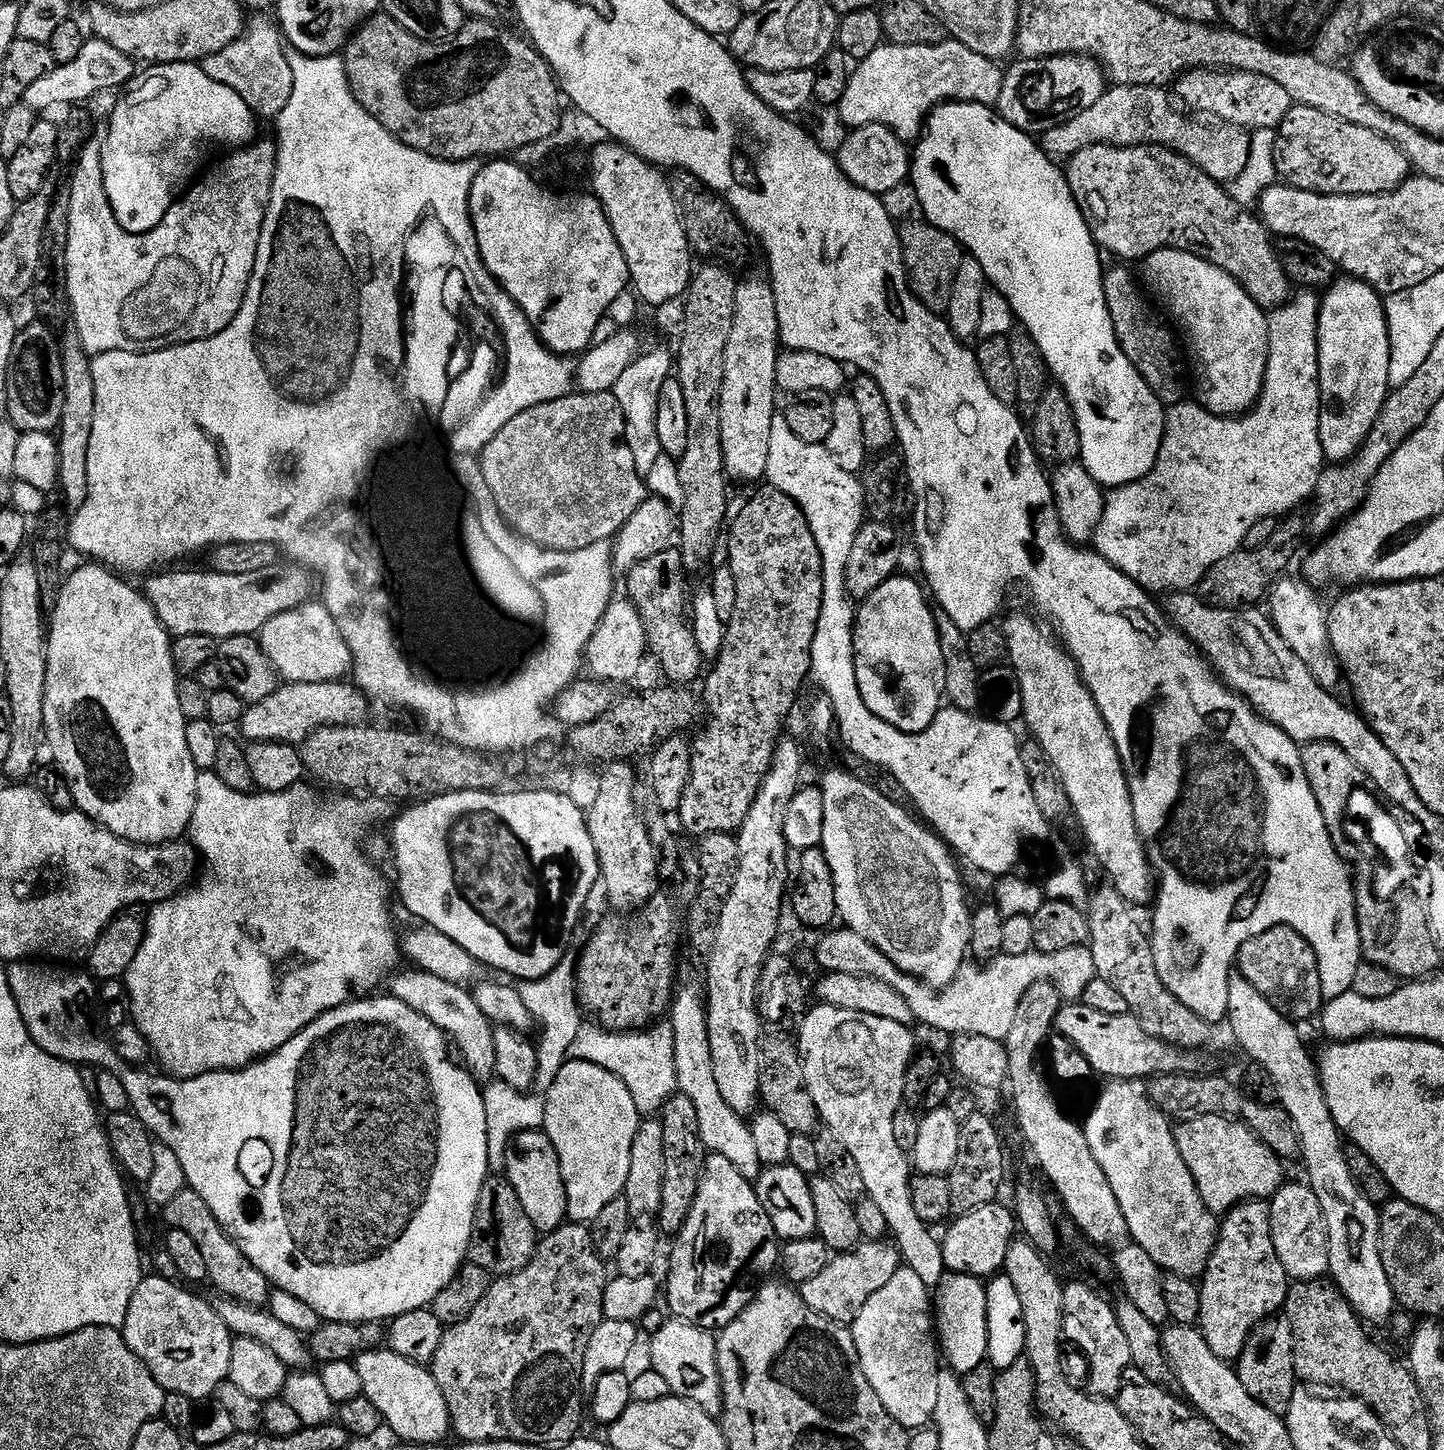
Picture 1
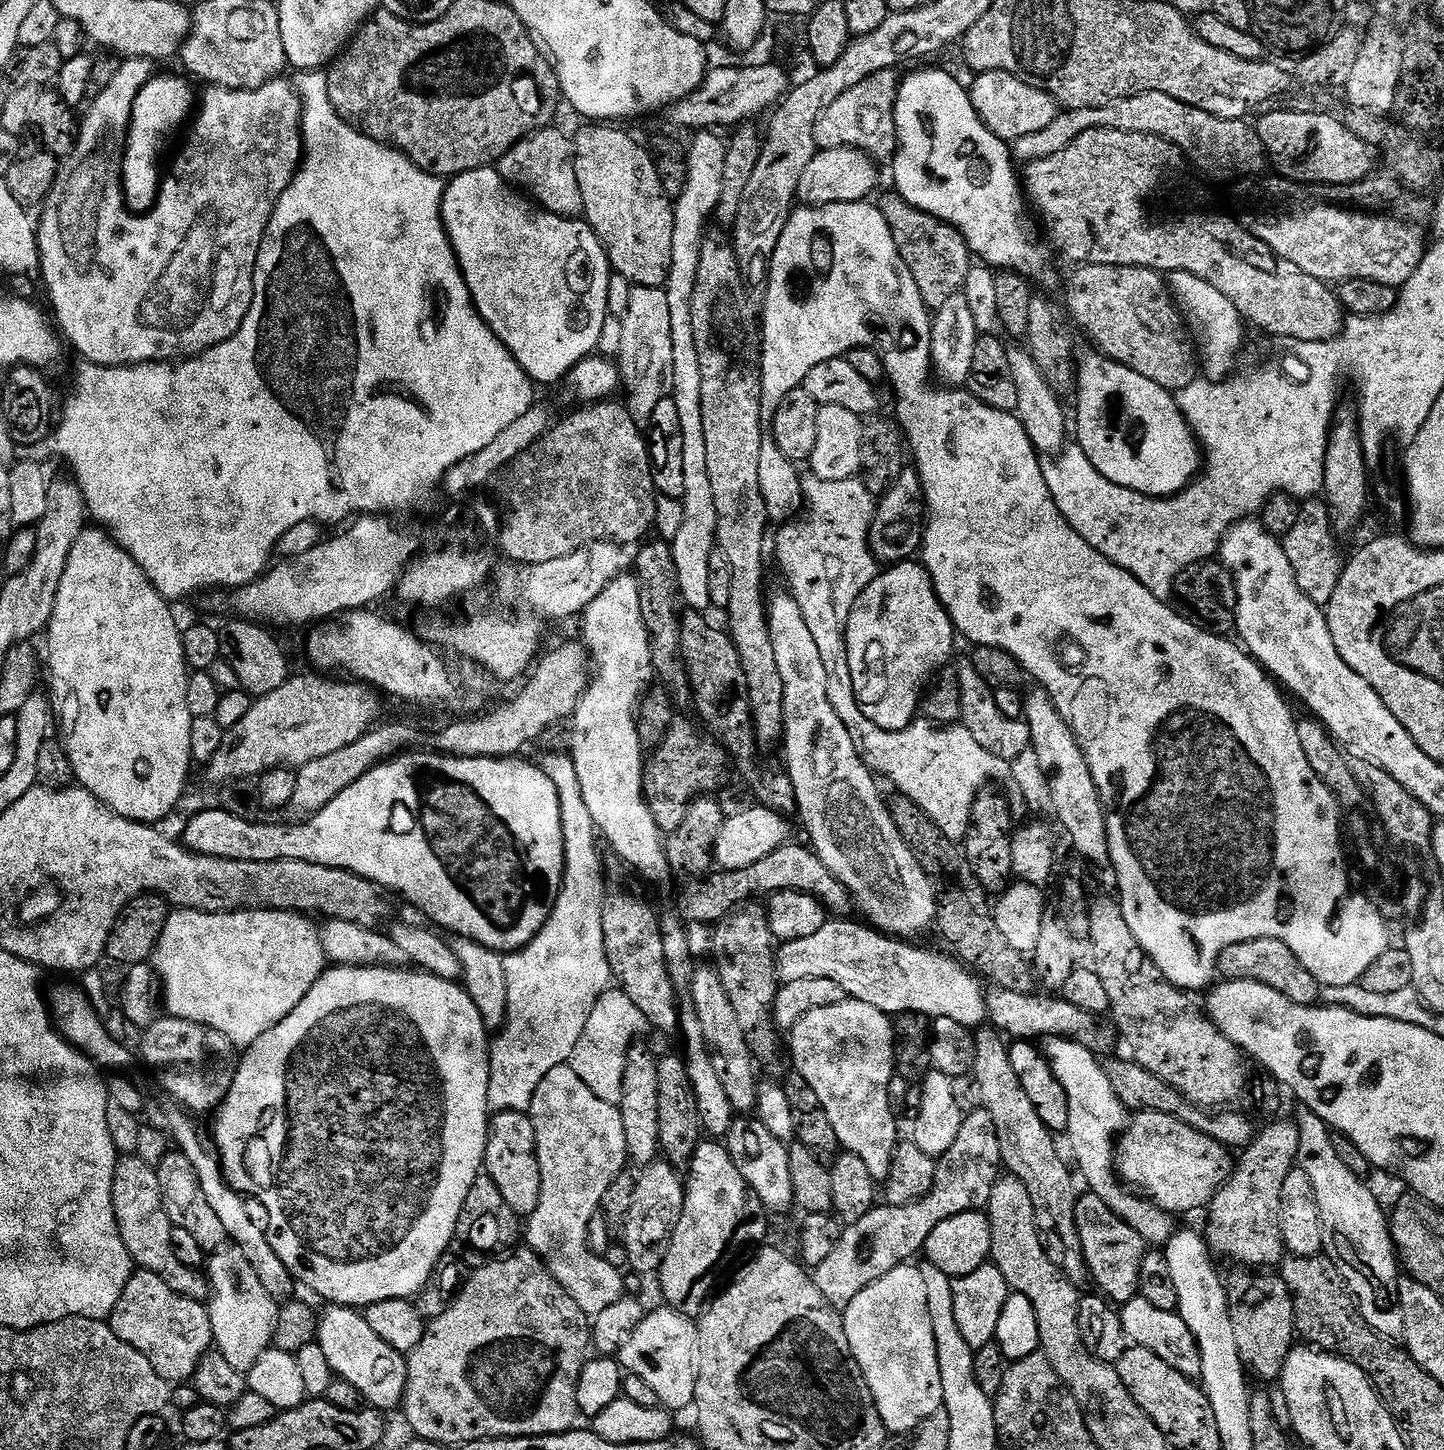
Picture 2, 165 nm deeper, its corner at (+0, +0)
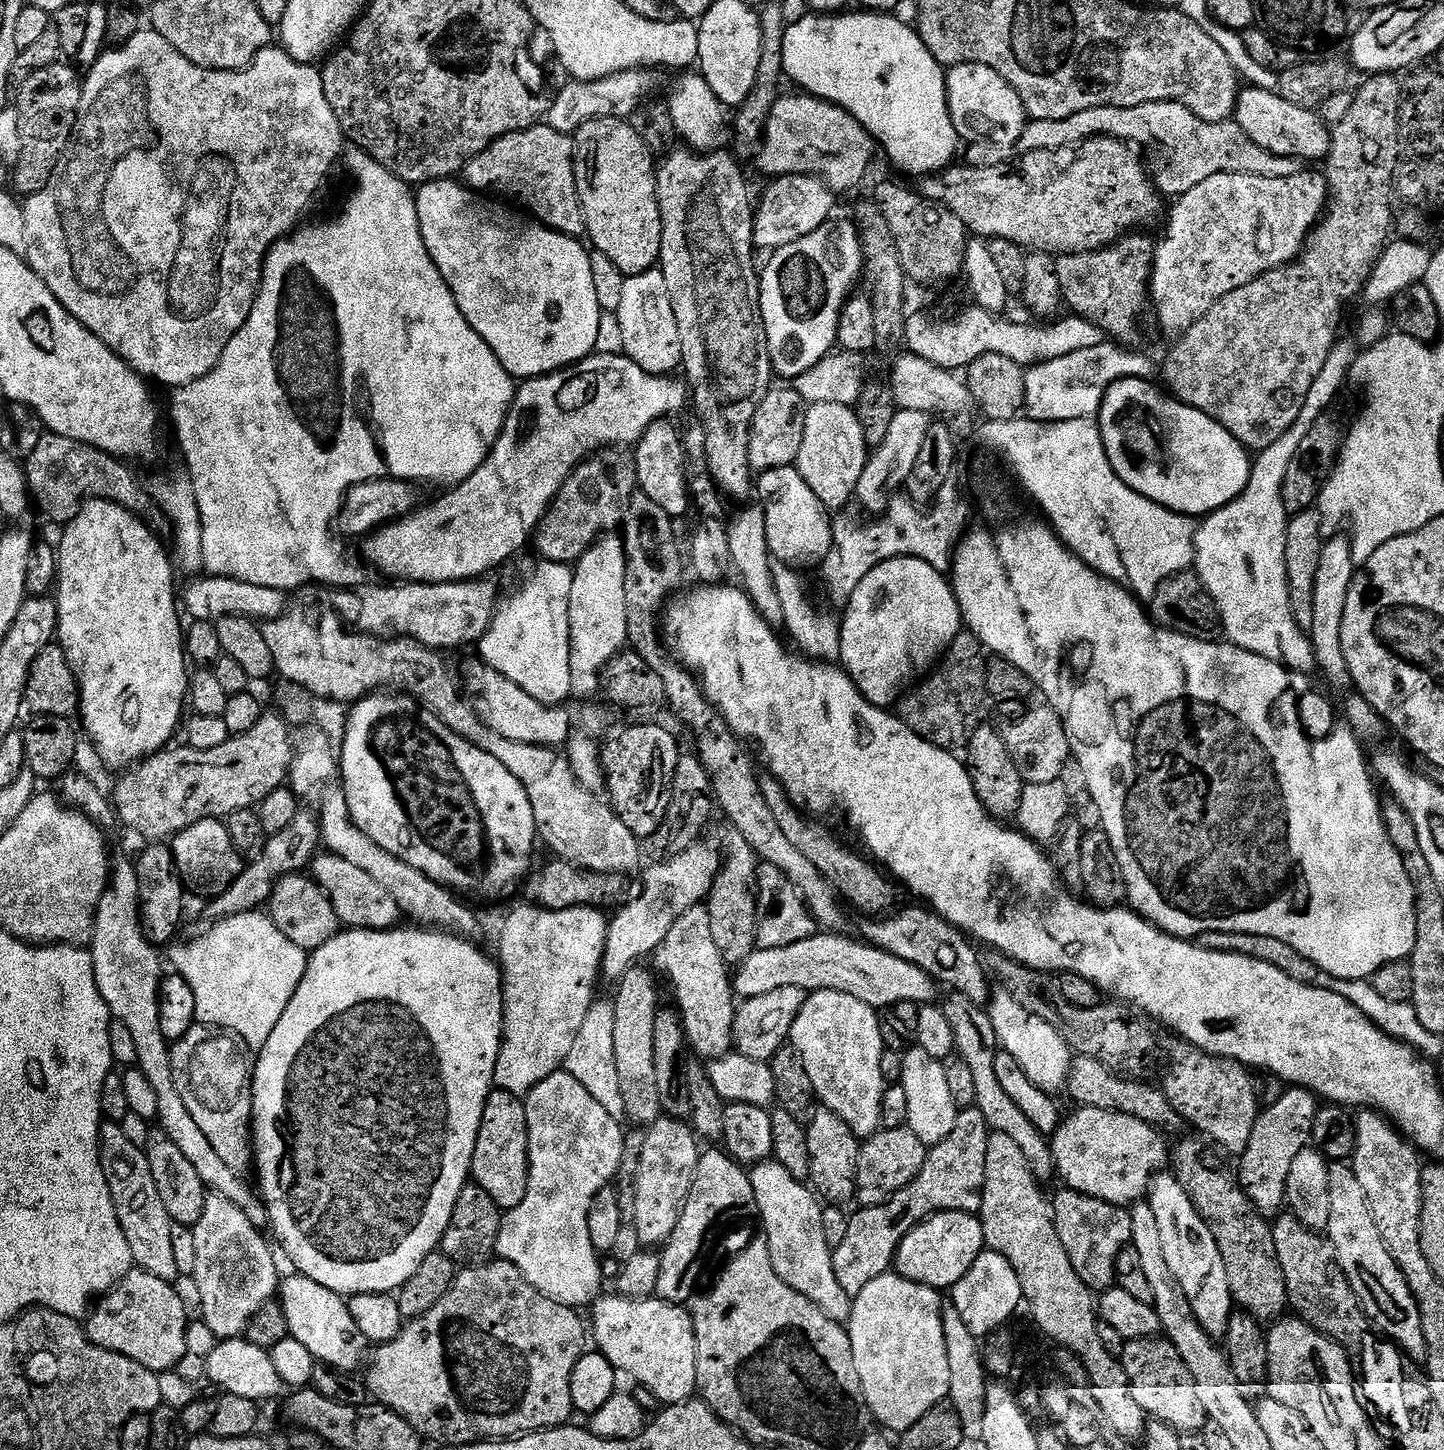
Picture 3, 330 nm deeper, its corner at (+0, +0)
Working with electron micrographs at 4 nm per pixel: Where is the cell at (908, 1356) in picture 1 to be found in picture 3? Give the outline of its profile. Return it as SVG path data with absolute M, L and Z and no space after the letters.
M885 1274L862 1286L852 1301L852 1313L846 1327L850 1346L854 1350L854 1366L862 1378L862 1390L871 1415L878 1416L885 1429L893 1428L903 1434L914 1427L934 1407L949 1399L950 1358L946 1354L946 1334L942 1315L941 1293L929 1284L908 1280L899 1274Z

